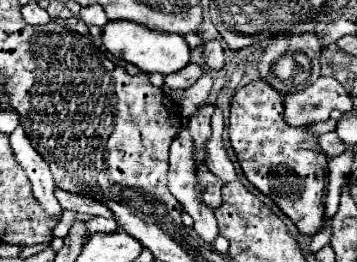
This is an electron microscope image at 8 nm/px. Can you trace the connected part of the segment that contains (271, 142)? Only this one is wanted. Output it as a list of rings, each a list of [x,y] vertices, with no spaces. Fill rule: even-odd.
[[[252,81],[238,89],[230,109],[230,141],[236,151],[236,157],[242,165],[246,179],[266,197],[270,197],[282,213],[294,221],[302,235],[314,235],[324,227],[326,217],[326,193],[328,193],[328,157],[316,149],[316,137],[308,135],[308,129],[290,129],[284,125],[284,95],[272,89],[266,81]]]

